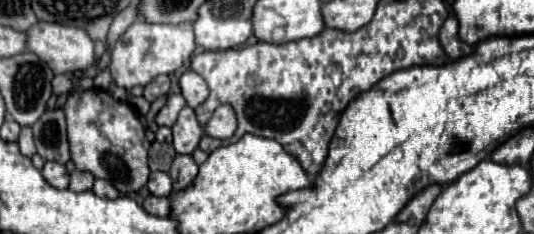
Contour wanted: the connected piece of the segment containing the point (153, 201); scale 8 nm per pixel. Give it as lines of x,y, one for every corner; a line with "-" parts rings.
149,196
143,200
143,208
153,214
153,216
169,216
171,206
169,206
169,198
157,198
157,196

